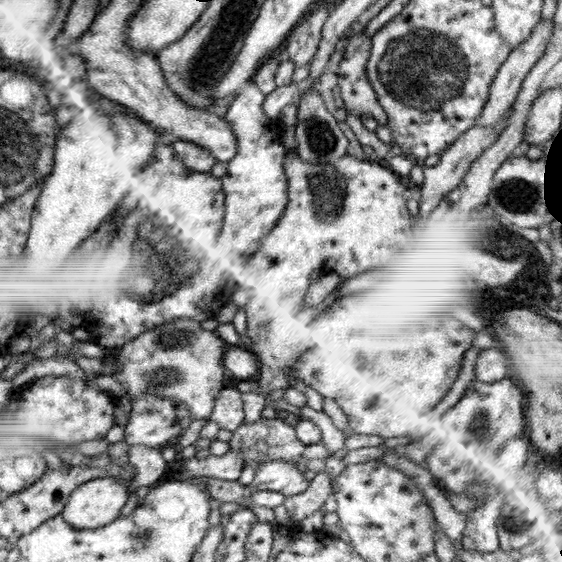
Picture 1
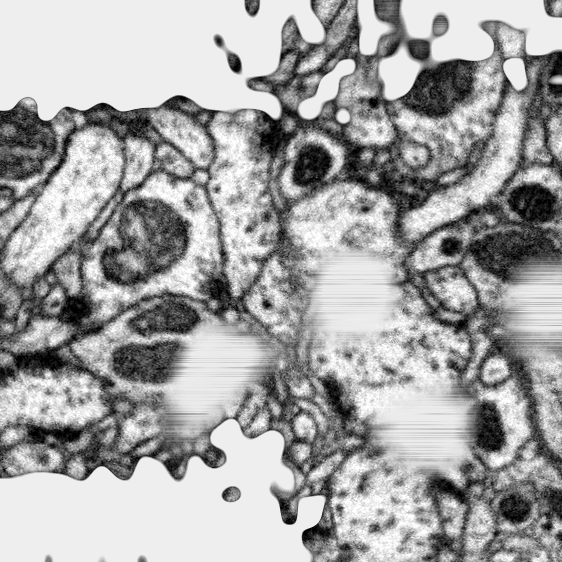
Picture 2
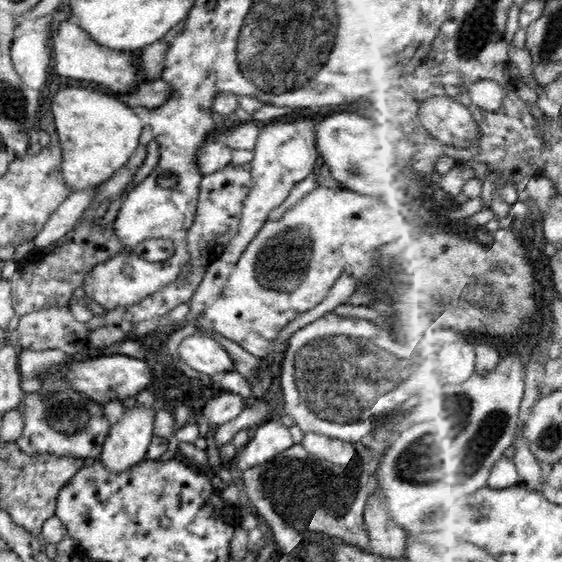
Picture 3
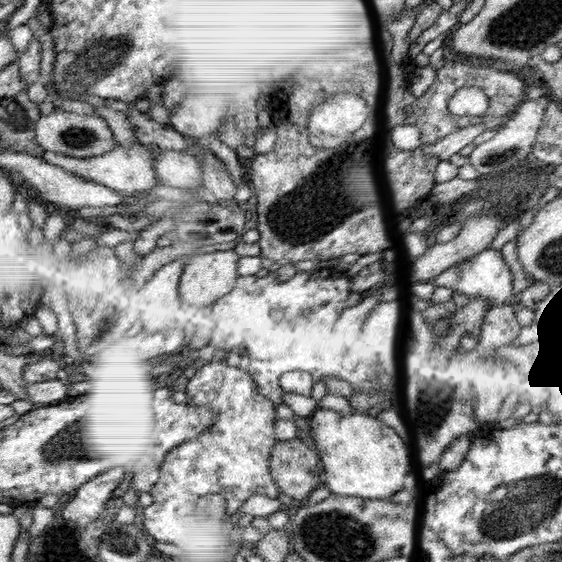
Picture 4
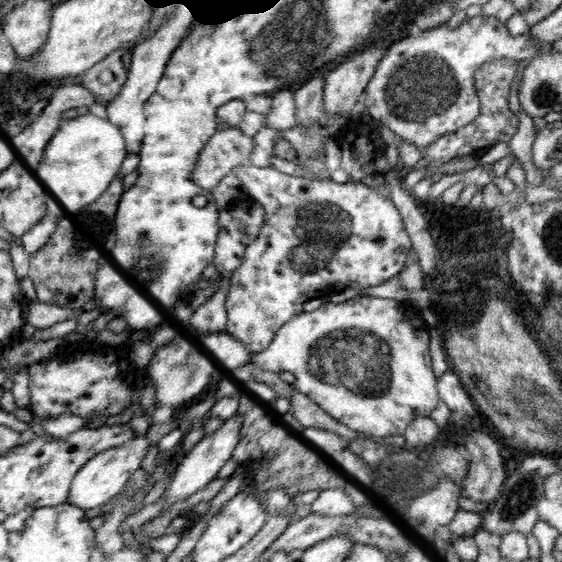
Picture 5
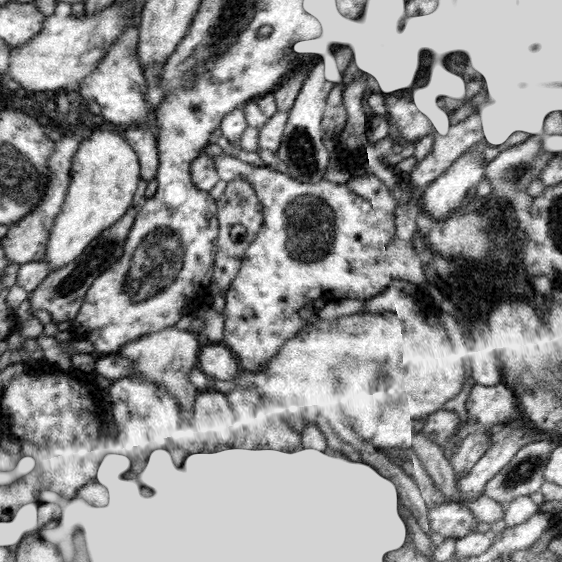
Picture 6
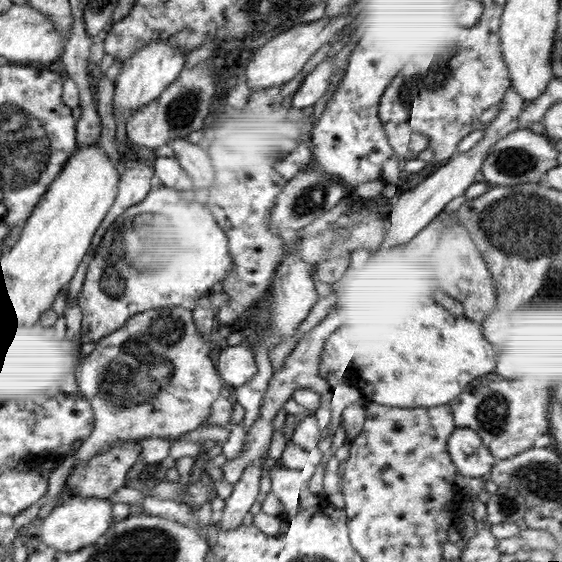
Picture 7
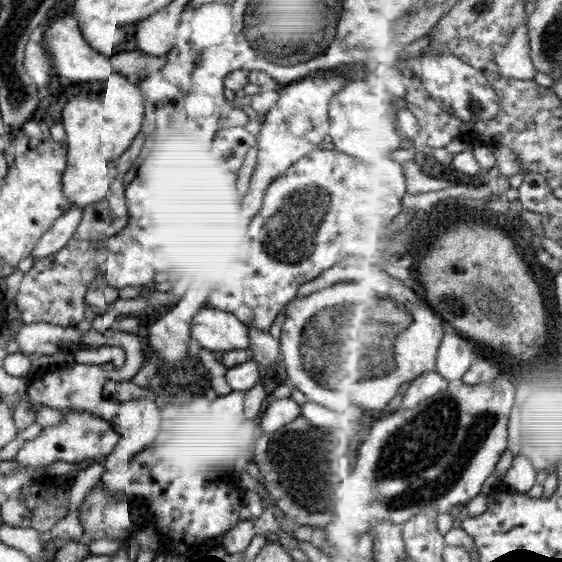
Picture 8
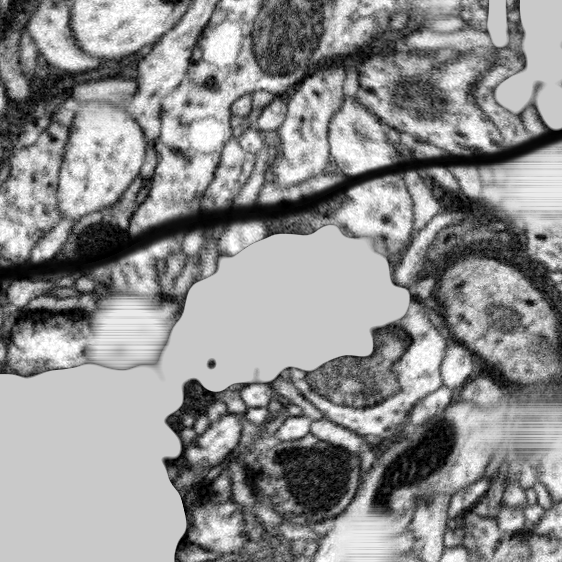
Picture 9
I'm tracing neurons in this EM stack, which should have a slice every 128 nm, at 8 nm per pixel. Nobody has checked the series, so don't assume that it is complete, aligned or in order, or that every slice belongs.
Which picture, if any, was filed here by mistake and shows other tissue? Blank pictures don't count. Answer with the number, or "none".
4

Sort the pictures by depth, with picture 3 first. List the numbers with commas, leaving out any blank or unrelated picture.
3, 8, 9, 5, 6, 1, 2, 7

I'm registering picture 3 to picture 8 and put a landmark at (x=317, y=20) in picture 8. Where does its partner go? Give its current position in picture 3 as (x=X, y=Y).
(x=311, y=50)

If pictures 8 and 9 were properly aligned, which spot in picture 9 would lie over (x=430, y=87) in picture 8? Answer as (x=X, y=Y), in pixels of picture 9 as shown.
(x=431, y=130)

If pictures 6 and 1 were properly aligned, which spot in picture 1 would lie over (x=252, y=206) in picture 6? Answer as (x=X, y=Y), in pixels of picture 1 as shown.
(x=262, y=187)

